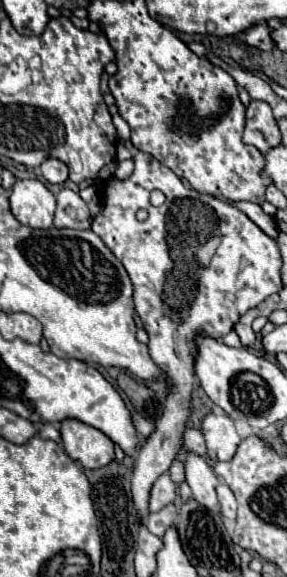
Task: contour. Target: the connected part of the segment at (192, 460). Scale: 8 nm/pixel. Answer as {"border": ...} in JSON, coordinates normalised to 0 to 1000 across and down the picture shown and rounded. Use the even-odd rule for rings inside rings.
{"border":[[[655,780],[648,797],[641,797],[641,815],[648,815],[648,835],[669,846],[669,860],[704,877],[753,884],[760,880],[753,842],[760,842],[767,832],[739,818],[732,804],[718,801],[718,794],[704,794],[697,787]]]}

